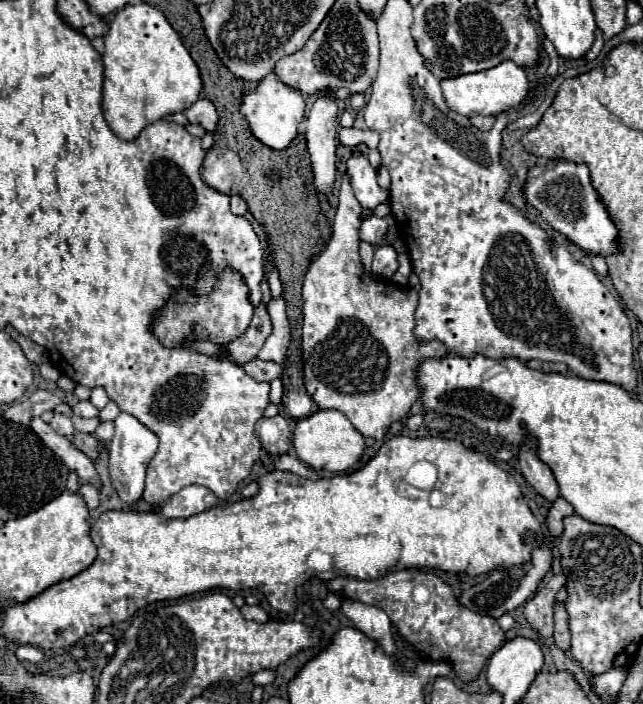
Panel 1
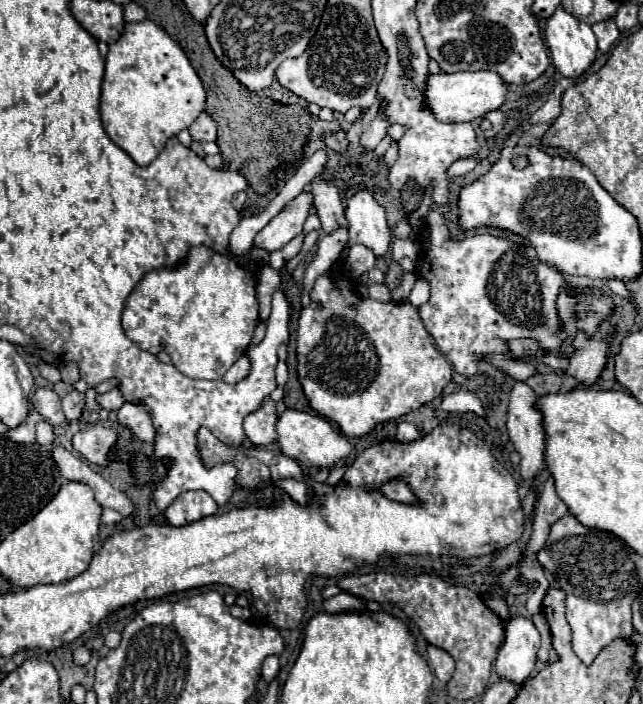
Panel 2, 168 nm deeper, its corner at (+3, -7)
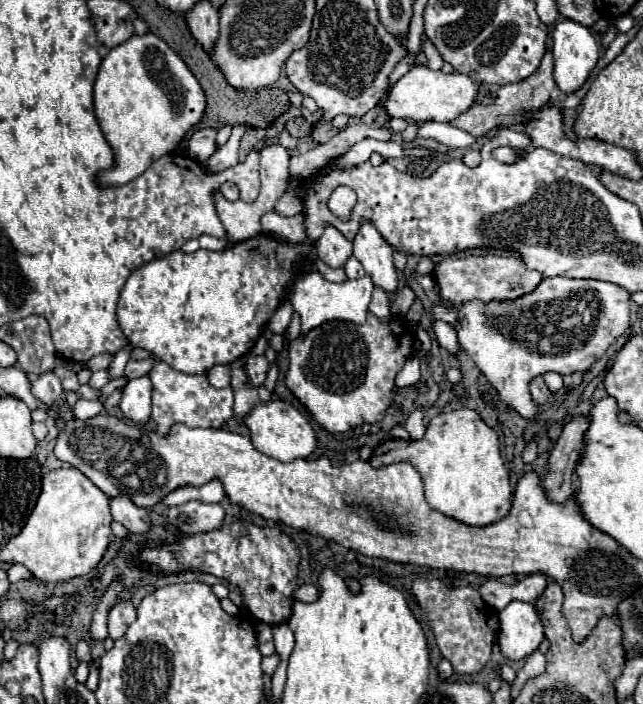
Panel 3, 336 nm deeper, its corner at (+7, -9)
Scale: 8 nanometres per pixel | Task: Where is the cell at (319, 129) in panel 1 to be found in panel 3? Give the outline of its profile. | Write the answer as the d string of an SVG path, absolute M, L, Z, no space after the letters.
M325 227L317 245L317 255L329 267L343 267L353 255L353 245L335 227Z

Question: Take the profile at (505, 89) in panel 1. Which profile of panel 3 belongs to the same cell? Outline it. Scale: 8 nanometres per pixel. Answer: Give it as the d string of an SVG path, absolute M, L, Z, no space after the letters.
M415 65L405 73L387 93L387 97L379 103L381 109L389 117L399 117L409 123L425 123L425 121L445 121L459 117L463 111L467 111L475 97L479 95L479 87L461 73L443 73L443 71L431 71L425 65Z

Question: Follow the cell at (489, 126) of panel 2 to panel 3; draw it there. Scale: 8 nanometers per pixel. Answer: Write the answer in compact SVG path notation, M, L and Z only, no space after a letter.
M547 49L547 53L545 53L543 59L541 59L539 69L537 69L531 77L527 77L527 79L523 79L523 81L519 81L519 83L511 83L511 85L499 87L499 89L497 89L497 97L495 97L495 101L493 101L491 105L479 105L479 103L475 103L475 105L471 105L467 111L463 111L457 119L453 119L451 125L457 127L457 129L463 129L463 131L467 131L467 133L471 133L471 135L475 135L475 137L483 137L489 129L495 129L495 127L499 127L499 125L521 123L521 121L523 121L523 109L535 111L535 109L539 109L541 105L549 103L553 89L555 89L553 57L551 57L551 51Z

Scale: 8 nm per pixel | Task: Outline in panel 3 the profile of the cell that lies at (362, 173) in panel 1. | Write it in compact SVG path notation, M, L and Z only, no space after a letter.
M365 223L359 229L353 241L353 257L365 267L375 287L383 289L385 293L397 291L399 279L393 265L393 249L389 243L385 243L385 239L381 239L379 231L371 223Z

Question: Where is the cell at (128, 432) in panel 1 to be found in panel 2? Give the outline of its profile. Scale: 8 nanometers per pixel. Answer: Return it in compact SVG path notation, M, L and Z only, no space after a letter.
M139 401L139 403L125 403L119 409L119 413L117 413L117 421L133 433L135 441L139 441L139 443L153 443L155 429L151 425L149 409L147 409L147 405L143 401Z

